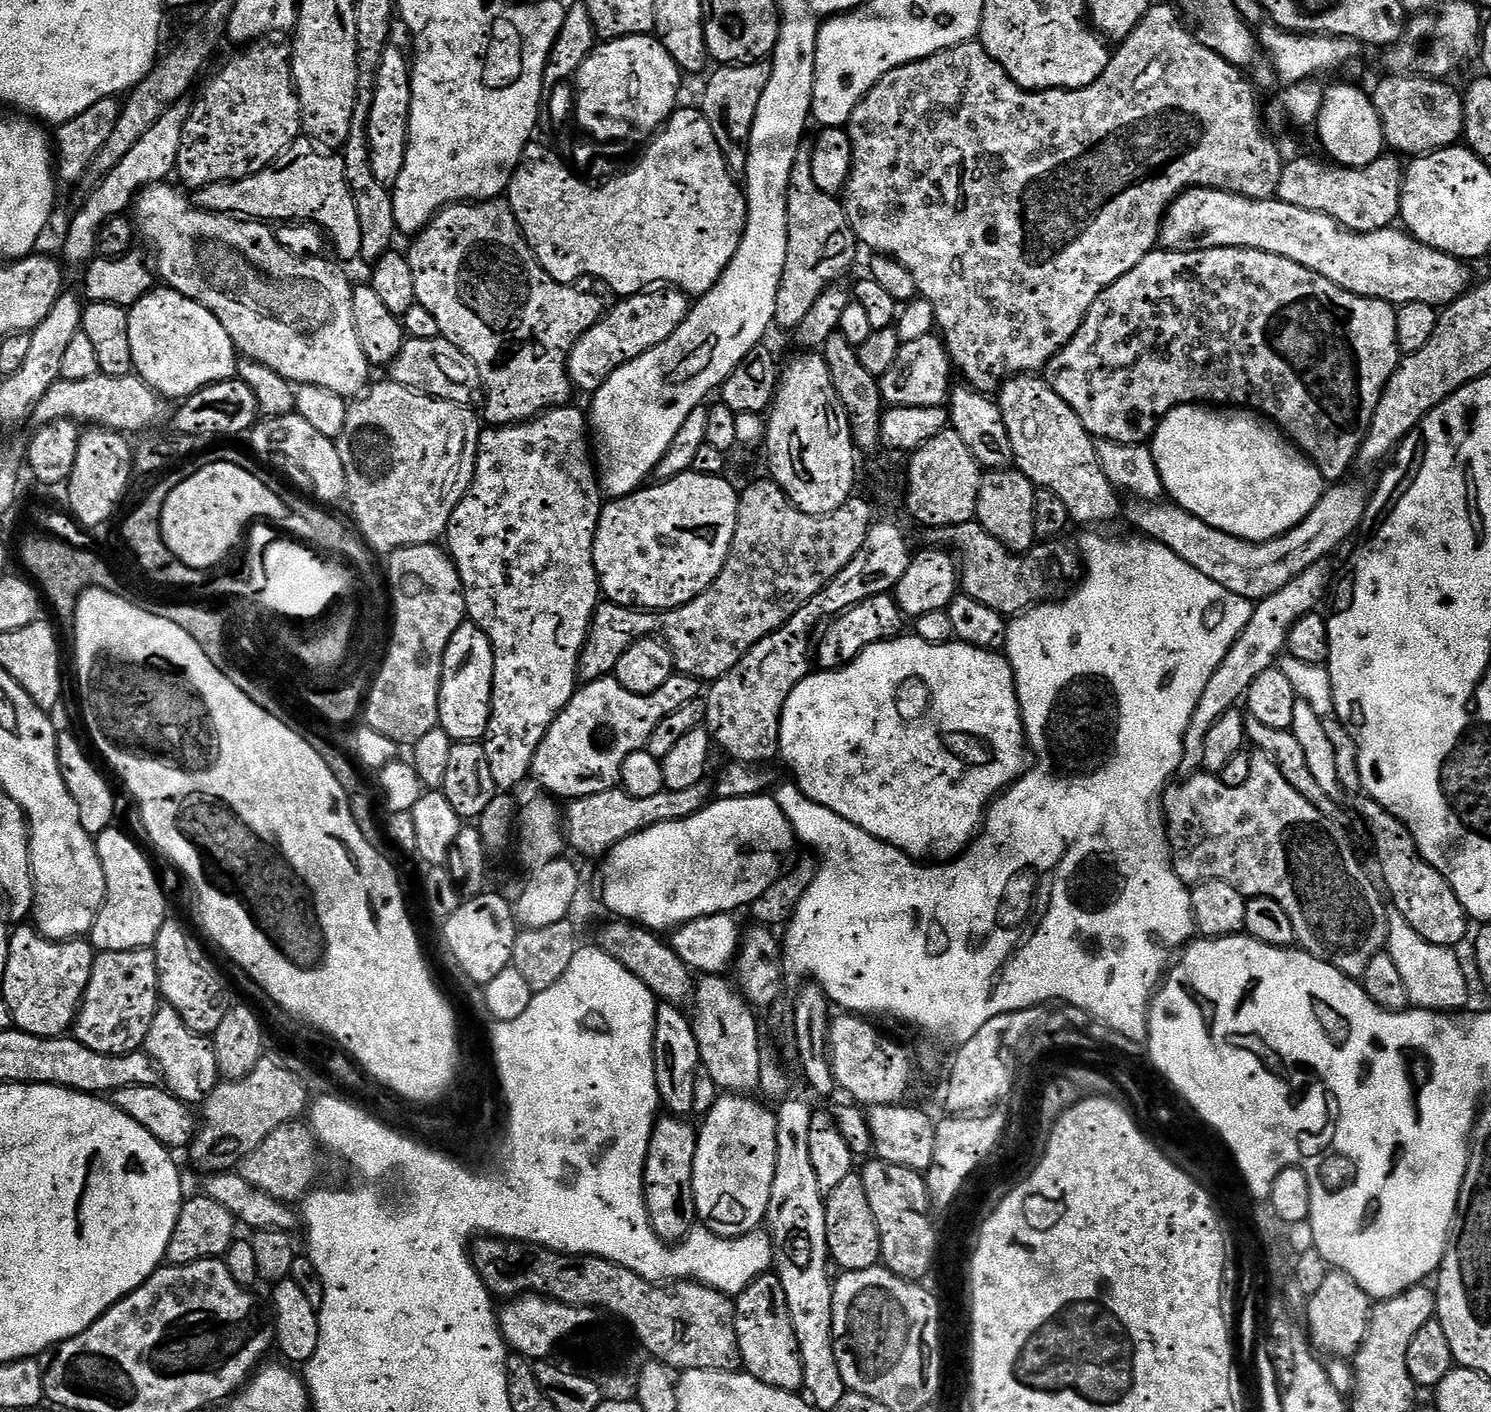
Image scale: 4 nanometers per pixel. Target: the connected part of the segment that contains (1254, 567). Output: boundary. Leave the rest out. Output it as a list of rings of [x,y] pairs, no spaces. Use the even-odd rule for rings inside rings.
[[[1336,482],[1325,491],[1318,506],[1306,514],[1298,526],[1294,526],[1286,534],[1282,534],[1273,540],[1263,540],[1255,544],[1249,540],[1238,538],[1234,534],[1226,534],[1187,512],[1175,502],[1153,502],[1150,500],[1133,499],[1132,505],[1127,505],[1126,516],[1133,524],[1137,533],[1143,534],[1149,540],[1157,540],[1164,544],[1182,562],[1194,566],[1198,574],[1206,574],[1218,586],[1226,586],[1230,594],[1238,594],[1242,598],[1253,602],[1259,602],[1270,598],[1270,594],[1278,594],[1282,586],[1302,570],[1310,570],[1319,560],[1331,557],[1331,552],[1339,546],[1343,540],[1348,540],[1356,531],[1361,531],[1364,516],[1368,512],[1370,499],[1369,489],[1364,489],[1360,484],[1348,484],[1349,482]]]

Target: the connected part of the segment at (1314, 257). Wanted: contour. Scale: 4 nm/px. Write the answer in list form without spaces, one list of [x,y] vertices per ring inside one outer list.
[[[1190,188],[1170,205],[1164,213],[1164,222],[1160,225],[1159,243],[1169,252],[1197,252],[1203,248],[1249,248],[1250,250],[1262,250],[1266,254],[1278,254],[1278,258],[1290,258],[1290,262],[1298,262],[1298,266],[1306,266],[1306,270],[1314,270],[1314,274],[1322,274],[1322,278],[1330,278],[1334,286],[1346,290],[1350,294],[1365,296],[1371,300],[1384,300],[1393,306],[1409,304],[1410,302],[1426,302],[1433,306],[1447,306],[1457,300],[1458,297],[1469,291],[1468,272],[1465,261],[1451,256],[1445,252],[1434,250],[1426,246],[1420,240],[1415,240],[1412,233],[1400,226],[1389,226],[1373,232],[1350,232],[1342,228],[1338,221],[1326,214],[1318,214],[1314,210],[1306,210],[1302,206],[1290,206],[1290,202],[1282,202],[1279,198],[1271,200],[1251,200],[1245,196],[1236,196],[1233,192],[1219,192],[1217,188]]]

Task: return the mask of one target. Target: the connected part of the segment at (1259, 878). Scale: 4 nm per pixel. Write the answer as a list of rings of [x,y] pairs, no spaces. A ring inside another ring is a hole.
[[[1259,754],[1252,756],[1250,778],[1246,778],[1246,783],[1243,786],[1234,786],[1233,788],[1226,786],[1220,781],[1219,775],[1209,774],[1203,770],[1184,779],[1188,780],[1182,781],[1181,784],[1173,783],[1171,786],[1165,787],[1162,793],[1162,820],[1166,825],[1166,841],[1172,869],[1176,871],[1181,882],[1195,886],[1207,880],[1217,880],[1234,886],[1234,890],[1241,892],[1245,898],[1254,896],[1274,898],[1274,902],[1279,902],[1282,905],[1282,910],[1286,910],[1290,922],[1294,922],[1296,944],[1303,951],[1309,952],[1314,958],[1318,958],[1330,966],[1334,966],[1342,974],[1353,978],[1363,977],[1366,966],[1370,966],[1370,958],[1385,951],[1388,943],[1388,908],[1381,889],[1379,887],[1376,889],[1372,885],[1371,878],[1364,873],[1364,868],[1360,865],[1355,850],[1344,841],[1344,836],[1338,829],[1332,828],[1333,821],[1316,809],[1309,800],[1302,798],[1302,794],[1298,794],[1298,790],[1294,790],[1294,786],[1290,786],[1290,782],[1286,782],[1286,778],[1282,778],[1282,770],[1278,770],[1278,766],[1274,766],[1274,762],[1270,758]]]

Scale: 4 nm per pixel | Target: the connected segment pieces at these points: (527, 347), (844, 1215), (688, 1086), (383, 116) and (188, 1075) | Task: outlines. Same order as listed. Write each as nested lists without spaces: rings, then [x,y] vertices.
[[[497,198],[479,202],[450,204],[436,213],[436,217],[428,223],[428,227],[419,233],[411,241],[411,244],[412,249],[407,249],[406,255],[410,262],[410,270],[414,270],[416,303],[426,306],[426,310],[430,310],[430,314],[434,314],[434,318],[438,321],[440,336],[443,339],[454,342],[454,346],[458,346],[458,350],[465,352],[474,362],[474,366],[478,366],[478,374],[482,385],[482,400],[484,396],[483,419],[492,426],[522,424],[535,420],[540,413],[548,411],[549,408],[567,405],[571,401],[568,399],[574,395],[572,379],[568,376],[568,356],[572,352],[572,347],[578,342],[580,335],[586,330],[590,330],[590,326],[594,326],[600,321],[601,316],[606,311],[606,304],[603,304],[592,292],[579,292],[579,287],[571,284],[560,284],[554,278],[550,278],[548,271],[536,260],[536,255],[532,252],[531,246],[525,242],[524,234],[520,231],[507,199]]]
[[[852,1171],[835,1190],[826,1193],[826,1242],[831,1263],[840,1267],[841,1273],[870,1270],[881,1263],[882,1242],[878,1234],[878,1222],[870,1211],[866,1199],[866,1186],[862,1186],[859,1171]]]
[[[661,1003],[657,1007],[652,1057],[661,1105],[671,1115],[681,1118],[691,1117],[694,1106],[695,1076],[702,1065],[698,1054],[698,1038],[694,1038],[692,1021],[689,1013],[683,1007],[666,1003]]]
[[[389,46],[382,54],[374,90],[374,104],[370,106],[368,119],[370,166],[374,170],[374,178],[378,178],[378,182],[386,186],[394,186],[398,182],[398,174],[402,174],[402,166],[406,162],[411,93],[412,74],[409,57],[404,57],[402,49]]]
[[[161,1003],[157,1007],[154,1022],[150,1022],[150,1030],[144,1039],[143,1051],[156,1064],[163,1087],[189,1106],[203,1105],[217,1084],[221,1083],[218,1058],[211,1039],[190,1030],[174,1006]]]

